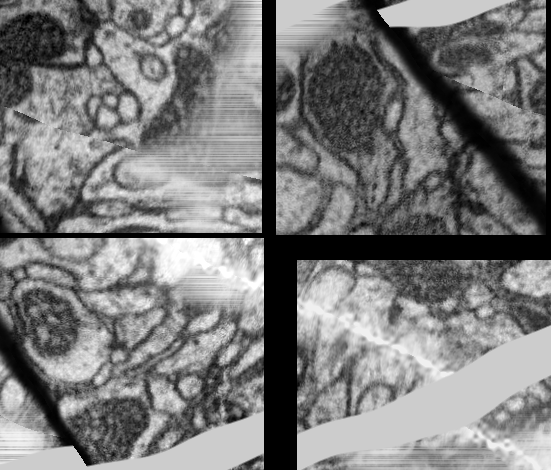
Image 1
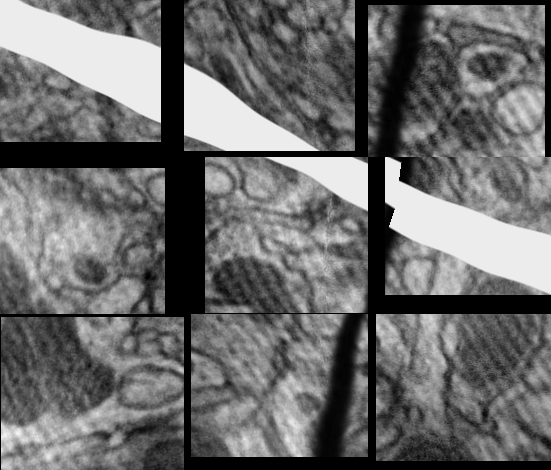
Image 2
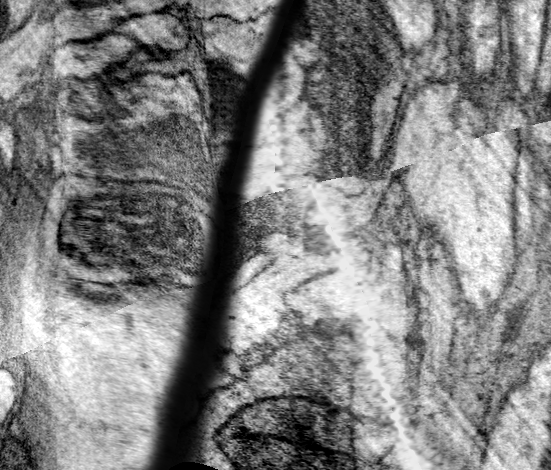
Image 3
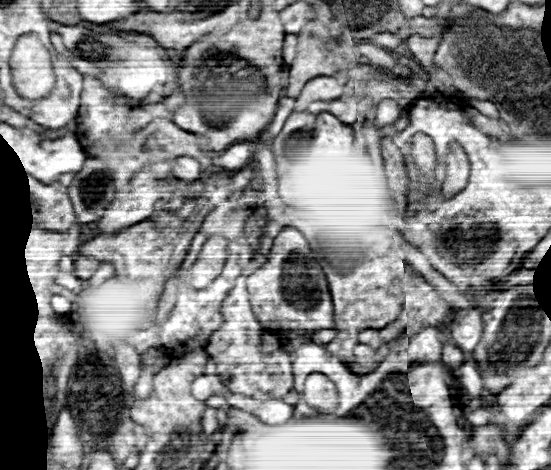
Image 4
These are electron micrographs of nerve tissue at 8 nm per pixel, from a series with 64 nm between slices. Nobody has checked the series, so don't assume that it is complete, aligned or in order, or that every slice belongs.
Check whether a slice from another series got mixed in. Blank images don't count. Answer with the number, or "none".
3

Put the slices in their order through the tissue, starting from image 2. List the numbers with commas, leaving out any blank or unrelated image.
2, 1, 4

